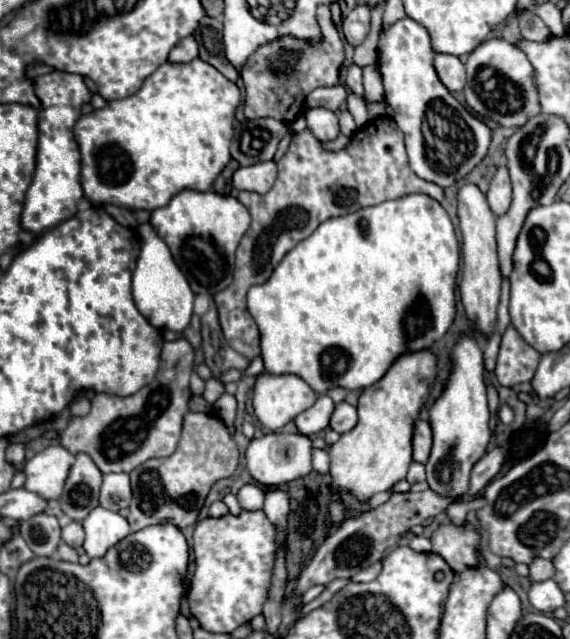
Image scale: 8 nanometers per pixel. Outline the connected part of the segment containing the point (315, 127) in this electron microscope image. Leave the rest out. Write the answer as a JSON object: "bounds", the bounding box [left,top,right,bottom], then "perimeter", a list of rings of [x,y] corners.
{"bounds":[304,108,340,142],"perimeter":[[[308,108],[304,116],[306,116],[306,122],[308,122],[308,130],[320,142],[330,142],[330,140],[338,138],[338,134],[340,134],[338,116],[332,110],[326,110],[326,108]]]}

